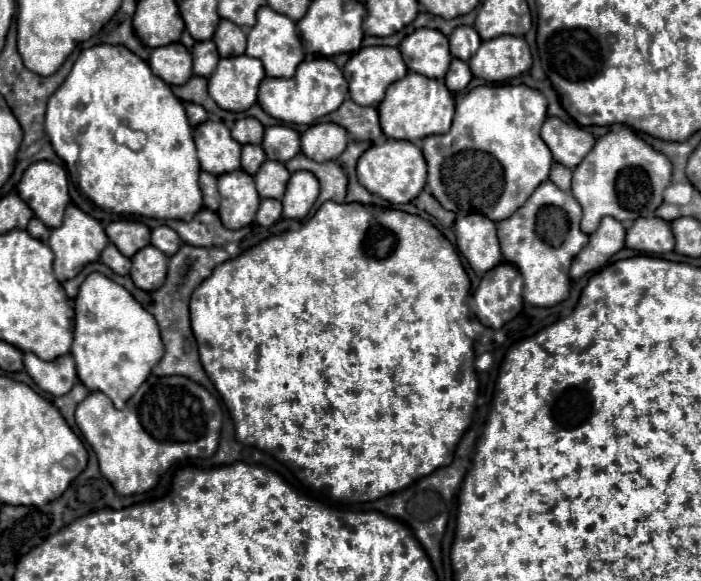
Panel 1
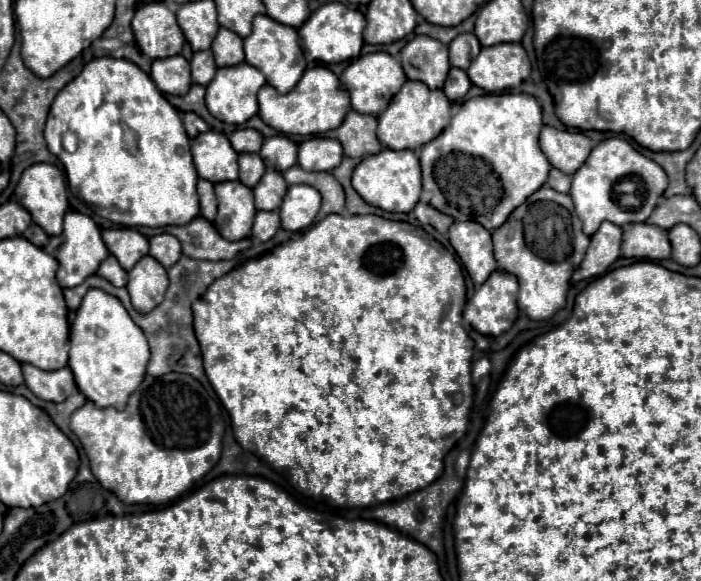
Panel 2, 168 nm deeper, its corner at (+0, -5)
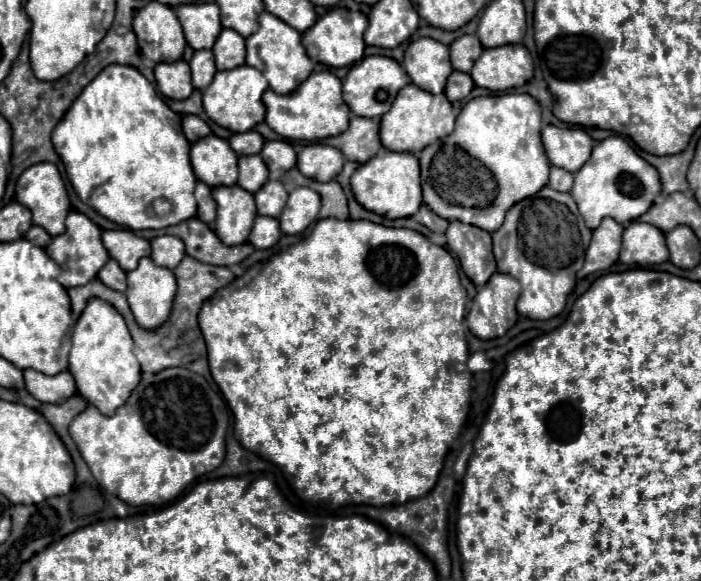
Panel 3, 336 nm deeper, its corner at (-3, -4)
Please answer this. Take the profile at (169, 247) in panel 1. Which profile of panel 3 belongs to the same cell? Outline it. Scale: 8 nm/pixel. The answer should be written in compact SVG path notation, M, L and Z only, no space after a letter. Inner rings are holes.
M157 236L151 240L151 260L157 266L173 270L185 256L185 244L175 236Z

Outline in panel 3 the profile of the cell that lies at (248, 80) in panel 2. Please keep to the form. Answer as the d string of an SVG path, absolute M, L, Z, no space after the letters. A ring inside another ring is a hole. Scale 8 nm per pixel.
M247 64L233 68L233 70L217 72L213 82L203 90L203 108L215 124L219 124L231 132L247 132L247 130L255 128L259 122L263 122L263 118L265 118L265 104L261 100L261 96L267 88L269 88L269 84L263 78L263 74Z

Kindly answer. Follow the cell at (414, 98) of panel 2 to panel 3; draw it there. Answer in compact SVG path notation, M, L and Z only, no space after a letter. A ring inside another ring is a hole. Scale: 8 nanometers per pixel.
M407 84L399 90L399 96L395 98L395 104L387 114L381 118L381 144L387 150L393 152L421 152L427 144L435 144L435 140L441 140L443 136L449 136L453 132L453 106L445 98L445 94L431 94L421 90L415 84Z

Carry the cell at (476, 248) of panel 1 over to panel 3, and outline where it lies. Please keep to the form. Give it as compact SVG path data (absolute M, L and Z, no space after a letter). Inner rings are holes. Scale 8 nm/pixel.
M453 220L449 222L445 236L447 248L458 260L460 269L477 288L481 288L497 270L491 252L491 234L471 224Z

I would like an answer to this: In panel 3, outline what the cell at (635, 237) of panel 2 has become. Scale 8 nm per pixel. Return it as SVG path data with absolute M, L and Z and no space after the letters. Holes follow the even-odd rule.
M631 222L623 232L619 262L633 266L655 266L669 260L665 236L659 228L645 222Z

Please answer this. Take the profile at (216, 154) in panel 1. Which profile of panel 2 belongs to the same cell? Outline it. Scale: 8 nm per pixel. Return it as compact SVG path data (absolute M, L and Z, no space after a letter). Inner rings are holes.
M206 131L192 139L192 157L202 179L220 183L238 179L238 153L220 131Z

